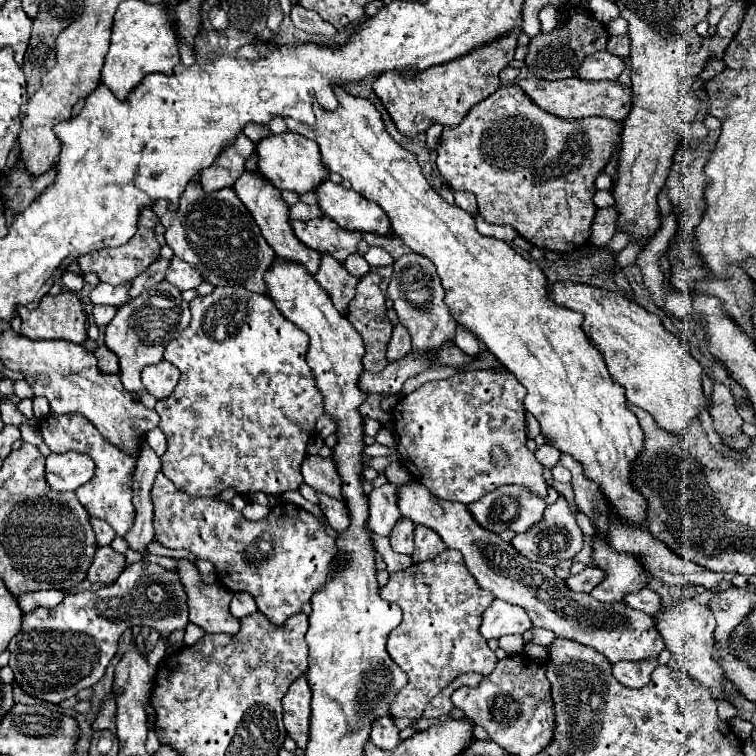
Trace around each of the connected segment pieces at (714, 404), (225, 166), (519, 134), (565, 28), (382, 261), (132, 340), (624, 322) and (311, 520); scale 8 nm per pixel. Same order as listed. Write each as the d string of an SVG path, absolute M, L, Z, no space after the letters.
M714 381L712 397L710 397L710 415L714 419L714 429L720 437L730 437L736 433L742 433L742 417L736 411L734 397L730 393L730 387L726 387L720 381Z
M240 131L232 145L228 145L210 167L200 171L200 183L206 191L232 187L232 183L244 173L246 159L254 155L256 145Z
M502 85L490 99L470 109L458 127L444 127L436 145L436 165L444 181L454 189L470 191L478 199L478 213L488 223L512 225L532 245L558 253L572 253L590 243L592 221L598 207L592 197L596 193L594 181L612 157L612 147L620 141L622 125L604 117L588 117L580 121L566 121L546 115L526 99L518 85Z
M564 5L560 7L564 23L558 25L552 33L538 33L536 37L530 39L528 43L528 53L526 53L526 67L542 79L568 79L574 77L578 67L582 65L582 61L596 51L606 49L606 41L608 41L608 31L606 25L602 25L600 21L596 21L588 9L580 7L580 5Z
M368 247L368 251L364 253L364 259L368 261L370 267L382 267L382 265L392 265L394 263L394 259L382 247Z
M162 281L158 283L158 287L150 287L150 291L144 291L136 299L118 307L116 317L110 323L112 323L112 329L110 325L106 325L106 345L118 355L122 385L127 391L138 393L145 407L154 409L158 400L146 393L140 381L140 373L146 365L160 363L166 343L176 339L180 331L188 327L190 309L188 309L188 303L182 299L182 291L168 281Z
M554 283L550 285L550 299L584 313L584 333L604 355L612 379L626 389L626 399L648 411L662 429L684 435L706 403L702 393L704 369L682 341L664 329L658 315L648 313L622 293L582 283Z
M160 471L156 475L156 483L152 487L152 503L154 503L154 539L168 549L182 549L196 555L196 559L210 561L216 567L218 581L230 591L246 591L256 599L258 611L262 611L276 625L284 625L284 621L302 611L302 605L310 601L312 593L326 581L330 563L334 559L334 537L326 535L322 523L306 509L296 507L292 503L278 503L272 507L270 515L264 521L252 523L240 511L234 511L230 503L214 497L190 497L184 491L178 491L174 483Z

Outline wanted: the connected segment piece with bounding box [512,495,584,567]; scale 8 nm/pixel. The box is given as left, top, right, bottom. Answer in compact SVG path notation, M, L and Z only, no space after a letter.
M560 495L556 503L546 507L544 519L538 521L536 525L528 527L524 533L516 535L512 539L512 545L518 553L526 555L528 559L538 559L540 563L546 563L550 567L556 567L562 559L574 559L580 553L582 545L584 545L582 531L576 523L576 509L572 509L570 503Z

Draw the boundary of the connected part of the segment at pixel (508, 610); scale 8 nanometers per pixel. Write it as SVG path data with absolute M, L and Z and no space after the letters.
M494 599L492 605L482 615L480 633L486 639L492 639L492 637L498 639L498 637L510 635L510 633L522 635L530 627L532 627L532 621L526 615L526 609L512 605L512 603L506 603L502 599Z

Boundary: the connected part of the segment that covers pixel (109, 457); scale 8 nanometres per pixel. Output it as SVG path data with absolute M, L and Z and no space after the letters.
M50 413L38 423L38 431L42 433L44 443L54 453L78 451L90 455L90 459L96 463L96 473L90 479L90 483L84 483L82 487L76 489L76 497L86 507L90 517L104 519L106 523L112 525L116 535L126 535L134 525L134 515L136 515L136 509L132 505L132 487L130 487L130 479L136 467L136 457L106 441L106 437L96 427L90 427L90 423L77 413L64 415Z

